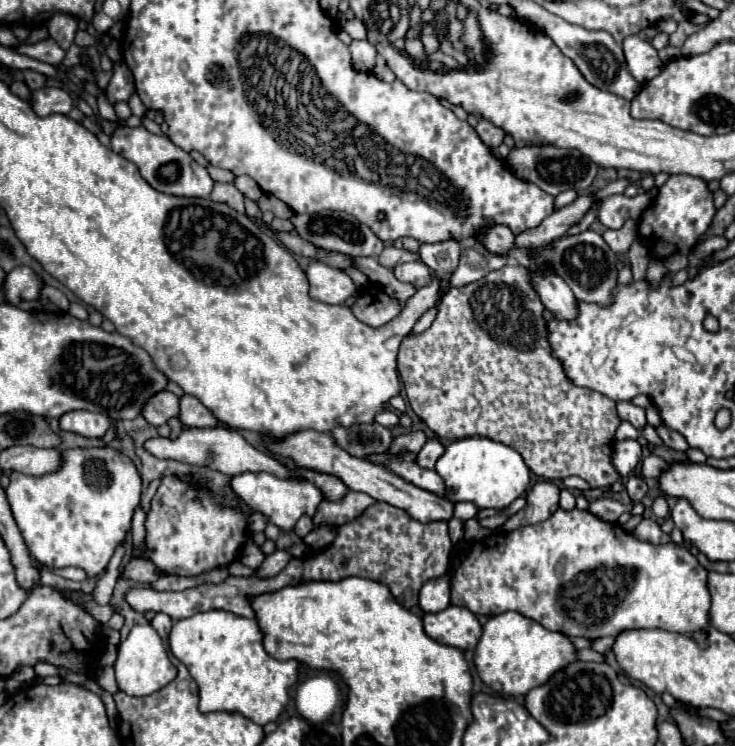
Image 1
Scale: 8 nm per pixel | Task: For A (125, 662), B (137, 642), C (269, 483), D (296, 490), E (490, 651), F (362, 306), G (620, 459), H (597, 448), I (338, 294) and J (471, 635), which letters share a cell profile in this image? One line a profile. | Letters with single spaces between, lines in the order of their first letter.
A B
C D
E
F
G
H
I
J

